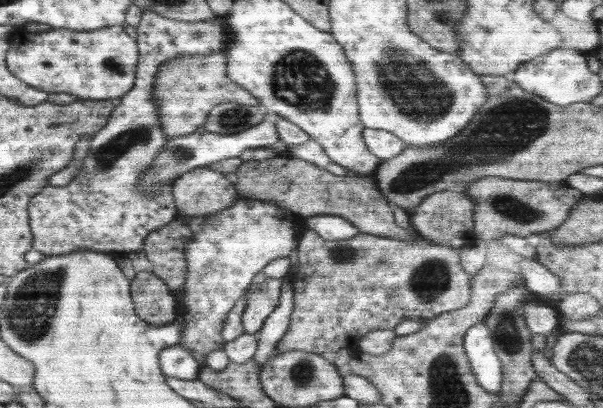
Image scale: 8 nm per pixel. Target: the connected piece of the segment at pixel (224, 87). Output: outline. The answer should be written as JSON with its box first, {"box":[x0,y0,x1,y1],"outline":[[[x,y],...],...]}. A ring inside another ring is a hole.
{"box":[152,52,260,137],"outline":[[[223,52],[211,55],[191,55],[163,63],[157,71],[152,94],[158,104],[158,119],[162,131],[169,137],[183,136],[198,130],[215,105],[232,102],[242,105],[260,104],[248,90],[235,84],[226,75]]]}

